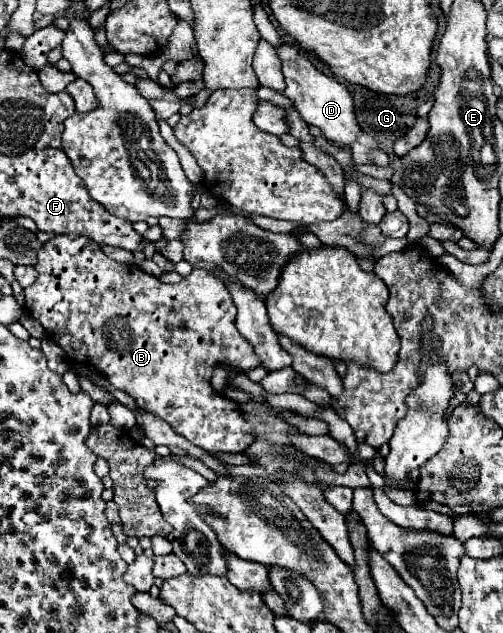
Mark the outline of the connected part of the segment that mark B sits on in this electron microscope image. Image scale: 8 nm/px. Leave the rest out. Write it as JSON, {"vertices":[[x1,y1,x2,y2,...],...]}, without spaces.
{"vertices":[[54,235,50,241,46,241,42,245,42,249,38,251,38,263,34,265,38,271,38,279,36,283,26,289,26,311,52,335,52,339,64,349,64,353,72,359,72,361,80,361,80,363,92,363,100,373,104,373,108,377,108,381,120,389,126,391,140,409,144,411,152,411,154,415,158,415,160,419,164,419,178,435,184,435,184,439,188,439,192,445,202,447,204,451,222,451,222,453,238,453,244,447,248,447,252,443,252,435,250,435,250,425,244,421,242,417,242,409,238,407,238,403,222,397,220,393,216,393,210,385,210,377,214,373,214,369,218,365,230,365,234,369,254,369,260,365,260,359,256,359,256,351,252,351,252,345,240,335,240,331,236,331,236,307,232,303,232,297,228,295,228,289,224,287,224,283,214,277,210,271,206,269,194,269,188,277,184,277,180,283,174,285,166,285,162,283,158,277,144,273,140,267,136,265,124,265,118,261,112,261,110,257,106,257,100,249,98,243,92,243,92,239,84,239,82,235]]}

